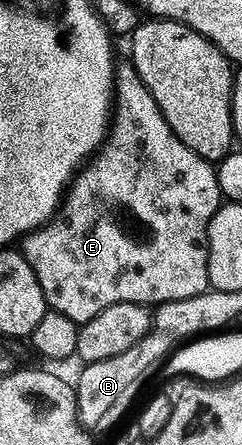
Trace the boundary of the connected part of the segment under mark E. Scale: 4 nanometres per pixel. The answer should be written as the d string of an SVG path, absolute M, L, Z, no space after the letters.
M123 62L115 70L115 95L107 137L103 139L98 152L94 153L72 176L57 215L42 224L40 228L34 228L32 232L28 232L26 236L22 237L21 251L23 257L29 262L29 266L33 266L33 274L37 274L37 282L41 282L41 290L47 299L48 309L65 314L65 318L69 318L77 325L89 322L89 318L93 318L93 314L101 314L101 310L105 310L105 306L113 306L117 302L158 306L177 298L193 298L193 294L201 294L208 291L209 288L207 282L207 227L213 214L219 209L220 203L221 193L212 161L200 158L196 152L189 150L189 146L185 146L185 142L181 142L181 138L177 138L177 134L173 134L169 122L165 122L165 114L161 114L161 106L157 106L153 94L149 94L145 82L141 82L135 67L129 62Z

